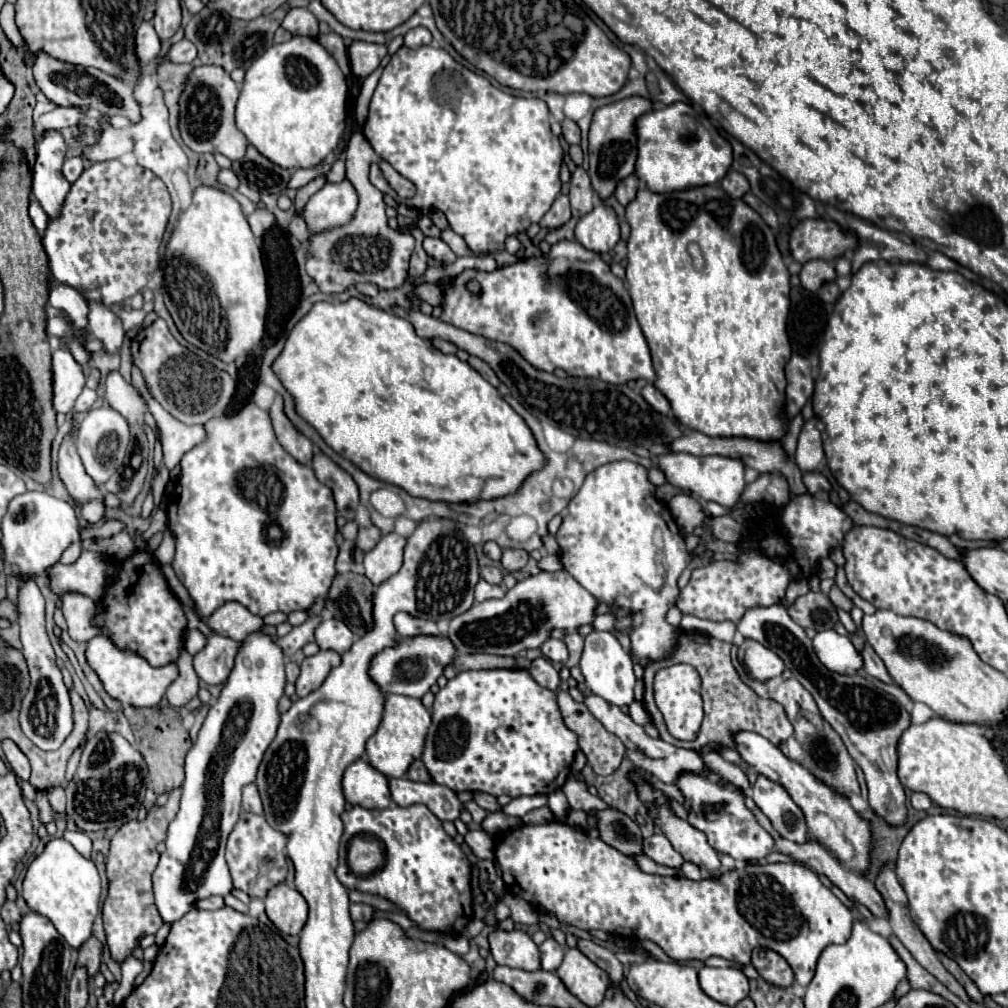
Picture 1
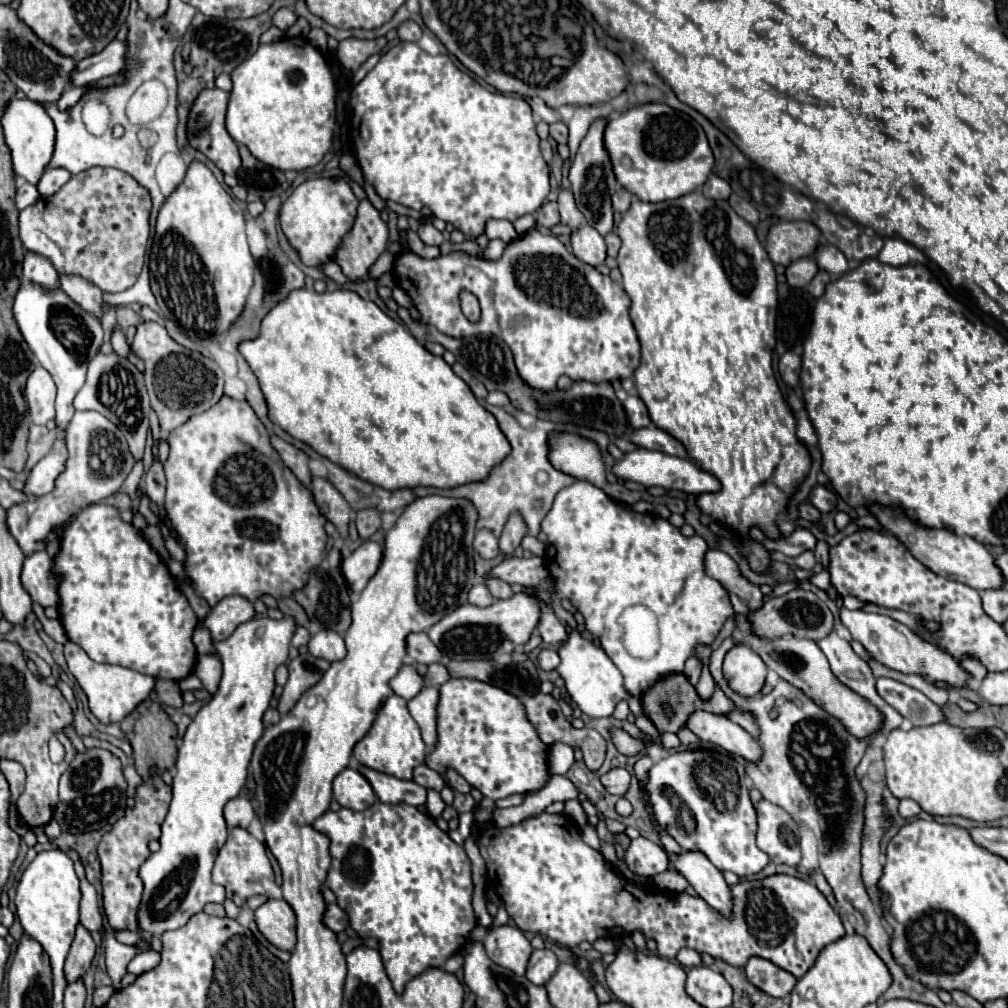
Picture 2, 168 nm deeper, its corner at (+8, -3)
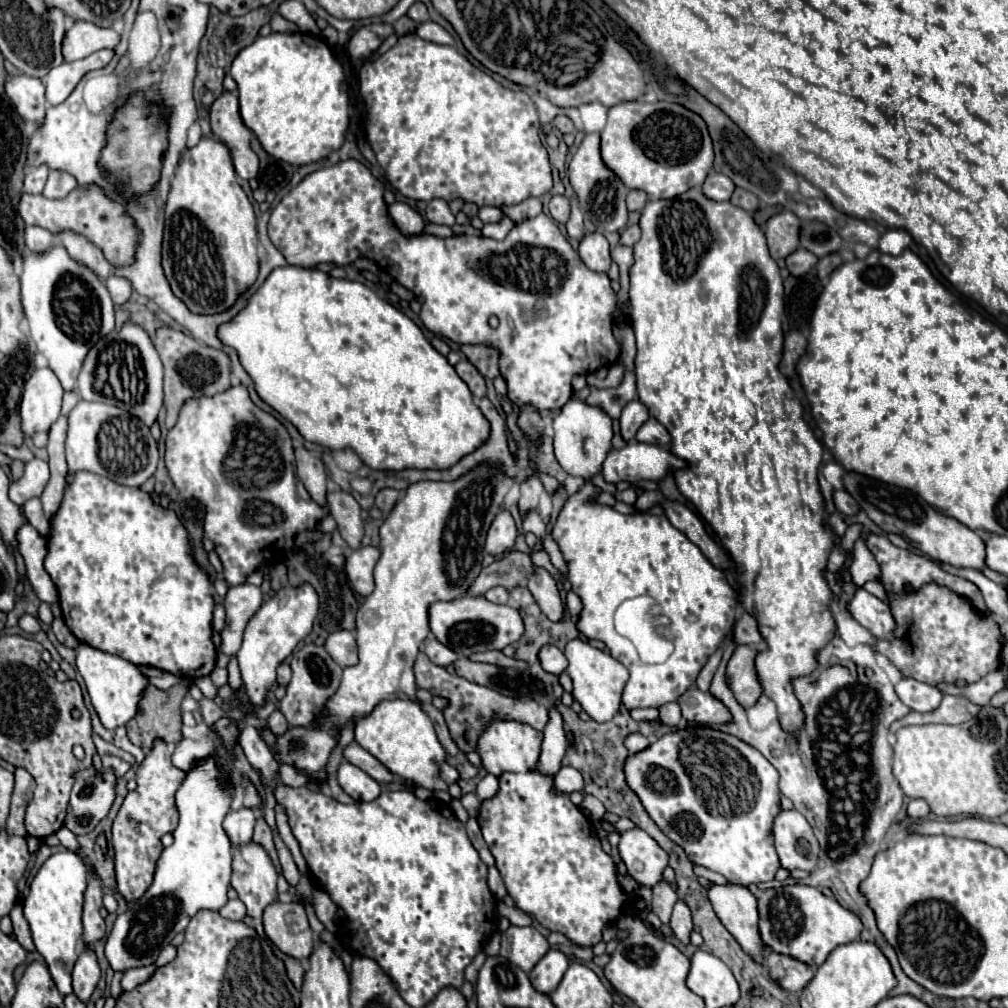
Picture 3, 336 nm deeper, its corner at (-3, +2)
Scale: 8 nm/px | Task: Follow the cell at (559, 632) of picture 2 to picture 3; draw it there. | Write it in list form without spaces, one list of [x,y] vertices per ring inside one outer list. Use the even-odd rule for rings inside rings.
[[[542,567],[536,569],[536,573],[532,575],[532,579],[528,579],[528,589],[534,597],[534,601],[538,603],[538,607],[542,609],[542,613],[552,621],[558,623],[564,617],[564,603],[560,599],[560,591],[556,581],[550,577],[550,573]]]

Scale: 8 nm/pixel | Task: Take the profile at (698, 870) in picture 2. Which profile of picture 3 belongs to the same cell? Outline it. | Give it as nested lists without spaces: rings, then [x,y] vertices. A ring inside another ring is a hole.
[[[710,883],[708,899],[718,919],[736,937],[742,949],[762,963],[766,947],[760,941],[756,897],[750,893],[750,889],[738,883],[724,883],[724,885]]]

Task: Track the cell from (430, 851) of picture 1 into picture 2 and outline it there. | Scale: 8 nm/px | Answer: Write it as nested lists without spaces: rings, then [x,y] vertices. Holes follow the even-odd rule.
[[[375,802],[373,806],[365,808],[363,812],[355,812],[355,810],[349,810],[349,808],[341,808],[339,812],[331,812],[331,810],[329,810],[329,812],[325,812],[321,818],[317,818],[317,820],[313,822],[313,828],[315,828],[317,832],[325,834],[325,836],[331,840],[331,844],[329,844],[329,852],[331,852],[331,868],[329,868],[329,872],[327,872],[325,886],[333,890],[333,894],[337,896],[339,908],[343,908],[343,910],[347,912],[351,928],[353,928],[361,938],[373,936],[373,938],[379,940],[379,954],[381,954],[381,958],[383,958],[385,972],[387,972],[389,980],[393,982],[393,988],[395,988],[397,994],[401,994],[401,992],[405,990],[405,984],[407,984],[409,980],[413,980],[415,976],[419,976],[421,972],[425,972],[425,970],[429,970],[429,968],[443,968],[445,962],[447,962],[453,954],[457,954],[457,952],[467,944],[467,940],[469,940],[473,928],[477,926],[477,920],[475,920],[475,914],[473,914],[473,906],[471,906],[471,896],[473,896],[471,862],[469,862],[469,858],[467,858],[463,846],[455,844],[455,842],[447,836],[447,832],[443,832],[443,830],[433,822],[431,816],[427,818],[425,812],[421,812],[421,810],[417,810],[415,806],[409,806],[409,804],[385,804],[385,802]],[[354,852],[363,853],[370,858],[370,864],[365,868],[358,868],[367,870],[367,875],[369,875],[369,878],[363,883],[352,880],[348,876],[348,871],[356,868],[352,866],[350,860],[349,864],[344,863],[346,859],[351,857],[351,853]]]

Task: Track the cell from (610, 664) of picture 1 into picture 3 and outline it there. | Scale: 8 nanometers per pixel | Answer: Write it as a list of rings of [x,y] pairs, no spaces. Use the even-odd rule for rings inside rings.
[[[572,639],[566,643],[566,649],[564,649],[564,655],[568,659],[568,675],[572,677],[574,681],[574,699],[582,705],[582,709],[598,723],[604,723],[604,721],[610,721],[618,709],[620,709],[620,703],[622,703],[622,691],[624,691],[624,685],[628,681],[628,669],[616,661],[610,653],[590,645],[588,641],[584,639]]]

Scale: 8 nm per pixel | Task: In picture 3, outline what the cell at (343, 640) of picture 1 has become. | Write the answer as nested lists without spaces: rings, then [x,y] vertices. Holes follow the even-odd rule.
[[[340,629],[340,631],[330,633],[326,637],[324,647],[330,653],[330,657],[336,659],[336,663],[340,663],[342,667],[348,667],[348,665],[356,665],[358,663],[356,641],[354,641],[354,633],[352,631]]]

